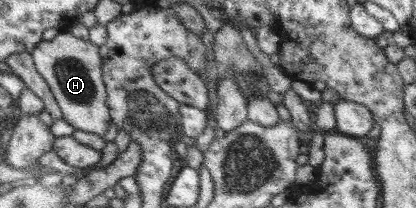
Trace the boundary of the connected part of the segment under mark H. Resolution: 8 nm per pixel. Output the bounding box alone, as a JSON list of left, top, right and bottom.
[30,32,112,136]

